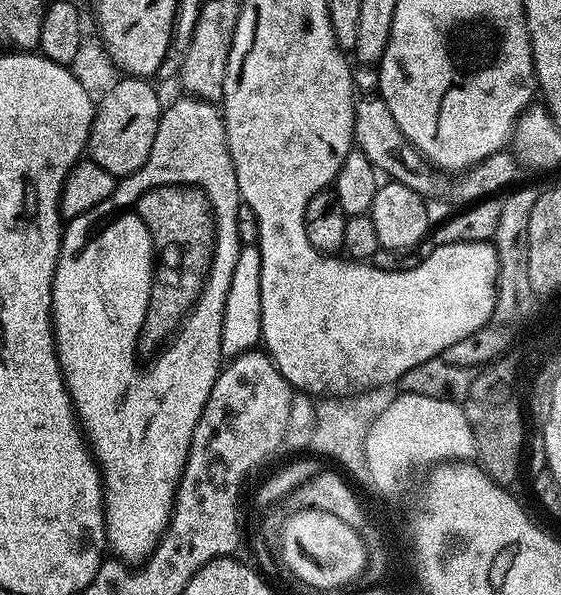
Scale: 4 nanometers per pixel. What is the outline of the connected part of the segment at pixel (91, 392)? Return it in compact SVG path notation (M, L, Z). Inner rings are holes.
M181 98L163 110L148 161L144 161L136 173L119 178L112 194L100 201L100 205L65 224L52 281L50 313L54 320L54 348L66 382L66 392L74 404L74 414L78 416L86 442L98 463L98 470L102 472L109 550L127 565L145 564L170 526L174 494L192 445L192 433L196 433L196 421L200 421L208 393L212 393L212 385L224 366L224 305L228 301L228 289L232 289L236 261L243 249L237 235L237 213L243 205L242 194L228 149L222 112L207 99ZM183 185L197 187L208 197L210 210L214 212L214 256L200 297L190 314L185 316L182 326L153 356L155 359L147 367L138 367L142 326L150 304L156 256L154 242L135 207L140 196L152 189Z

